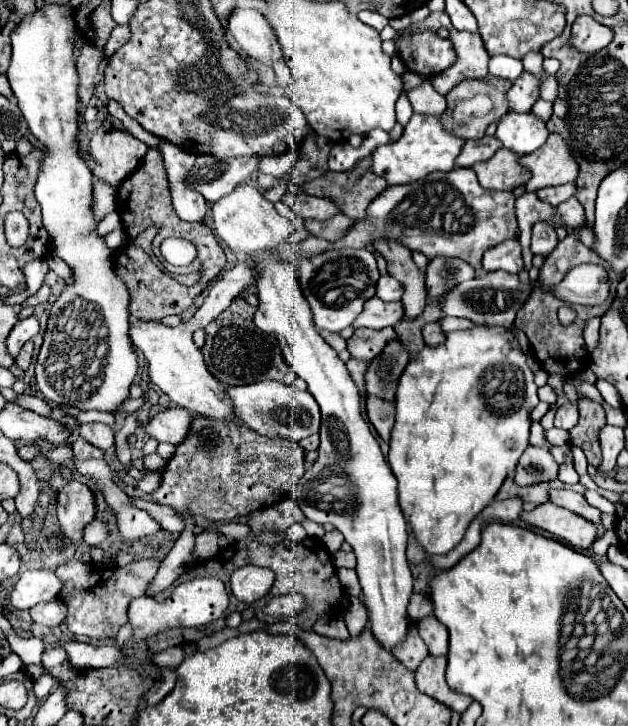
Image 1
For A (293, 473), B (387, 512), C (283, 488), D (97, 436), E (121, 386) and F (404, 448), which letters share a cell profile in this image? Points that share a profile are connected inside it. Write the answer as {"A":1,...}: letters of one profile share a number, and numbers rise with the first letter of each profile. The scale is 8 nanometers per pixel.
{"A":1,"B":2,"C":1,"D":3,"E":4,"F":5}

